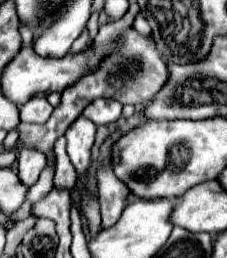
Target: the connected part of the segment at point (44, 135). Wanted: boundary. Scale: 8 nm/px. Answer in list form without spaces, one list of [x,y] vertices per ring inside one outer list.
[[[130,29],[130,31],[126,31],[118,51],[114,51],[110,57],[106,57],[94,73],[88,73],[76,85],[68,87],[62,93],[62,103],[60,103],[60,107],[54,109],[54,113],[48,119],[48,123],[44,123],[44,125],[20,123],[16,127],[18,141],[24,147],[36,147],[36,151],[42,151],[46,155],[46,159],[52,161],[54,159],[54,143],[56,143],[56,139],[64,135],[64,131],[70,127],[70,123],[84,111],[84,107],[92,99],[106,97],[106,99],[116,99],[120,103],[132,103],[132,105],[148,103],[162,89],[166,79],[168,79],[168,67],[160,59],[154,43],[150,39],[146,39],[146,37],[142,37],[138,31]]]

